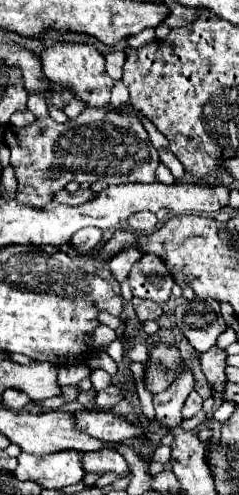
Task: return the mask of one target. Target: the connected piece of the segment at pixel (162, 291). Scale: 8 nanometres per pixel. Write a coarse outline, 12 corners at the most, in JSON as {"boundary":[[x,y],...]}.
{"boundary":[[143,255],[129,273],[135,297],[165,303],[173,277],[155,255]]}

